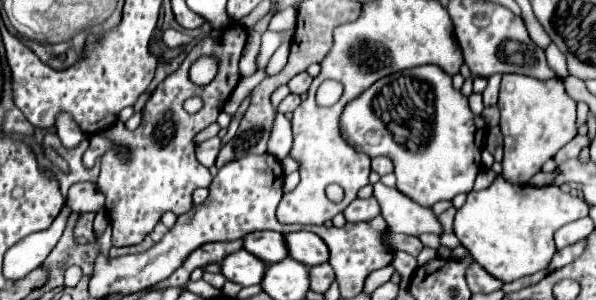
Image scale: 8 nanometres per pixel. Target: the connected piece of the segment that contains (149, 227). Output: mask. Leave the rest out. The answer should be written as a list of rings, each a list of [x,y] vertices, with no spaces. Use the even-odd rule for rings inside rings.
[[[240,24],[228,26],[218,38],[206,36],[192,48],[180,68],[156,86],[146,102],[146,108],[142,110],[142,124],[134,132],[126,130],[120,120],[102,132],[112,142],[112,148],[102,156],[96,190],[106,196],[106,212],[112,226],[112,246],[140,244],[160,222],[164,212],[174,212],[176,216],[188,212],[192,208],[192,192],[196,188],[210,186],[212,176],[208,168],[196,160],[192,138],[216,122],[224,102],[242,78],[238,62],[246,46],[246,38],[248,32]],[[204,54],[222,58],[224,74],[218,74],[208,86],[196,86],[188,78],[188,68]],[[190,96],[200,96],[204,100],[204,108],[192,116],[182,106]],[[116,146],[124,146],[128,150],[128,160],[118,156]]]

